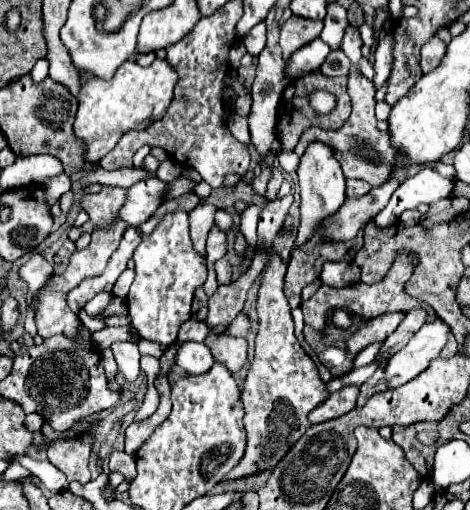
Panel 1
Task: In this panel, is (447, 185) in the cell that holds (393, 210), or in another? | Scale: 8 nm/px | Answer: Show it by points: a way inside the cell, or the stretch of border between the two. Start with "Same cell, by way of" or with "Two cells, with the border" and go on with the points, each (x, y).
Same cell, by way of (400, 208)

